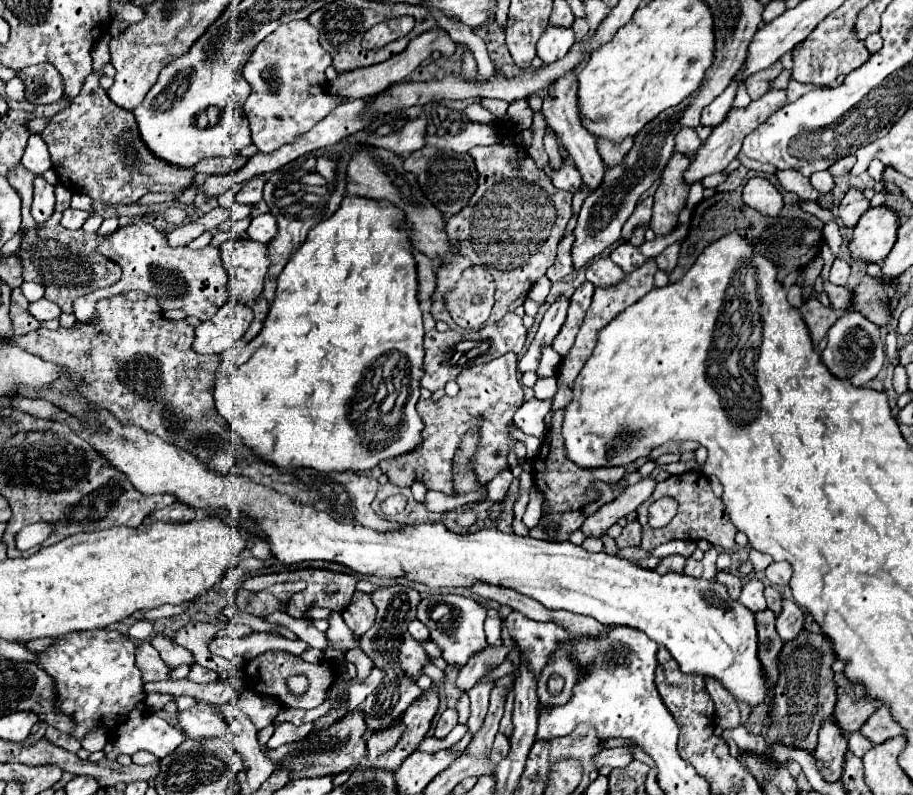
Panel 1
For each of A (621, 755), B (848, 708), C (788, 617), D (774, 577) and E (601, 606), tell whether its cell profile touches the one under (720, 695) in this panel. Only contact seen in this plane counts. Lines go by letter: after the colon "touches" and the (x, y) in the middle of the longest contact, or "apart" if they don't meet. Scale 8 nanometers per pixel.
A: apart
B: apart
C: apart
D: apart
E: touches (723, 685)

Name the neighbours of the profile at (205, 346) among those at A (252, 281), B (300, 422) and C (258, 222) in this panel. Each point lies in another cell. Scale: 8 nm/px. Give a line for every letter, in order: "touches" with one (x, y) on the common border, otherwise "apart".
A: touches (238, 302)
B: touches (229, 348)
C: apart

